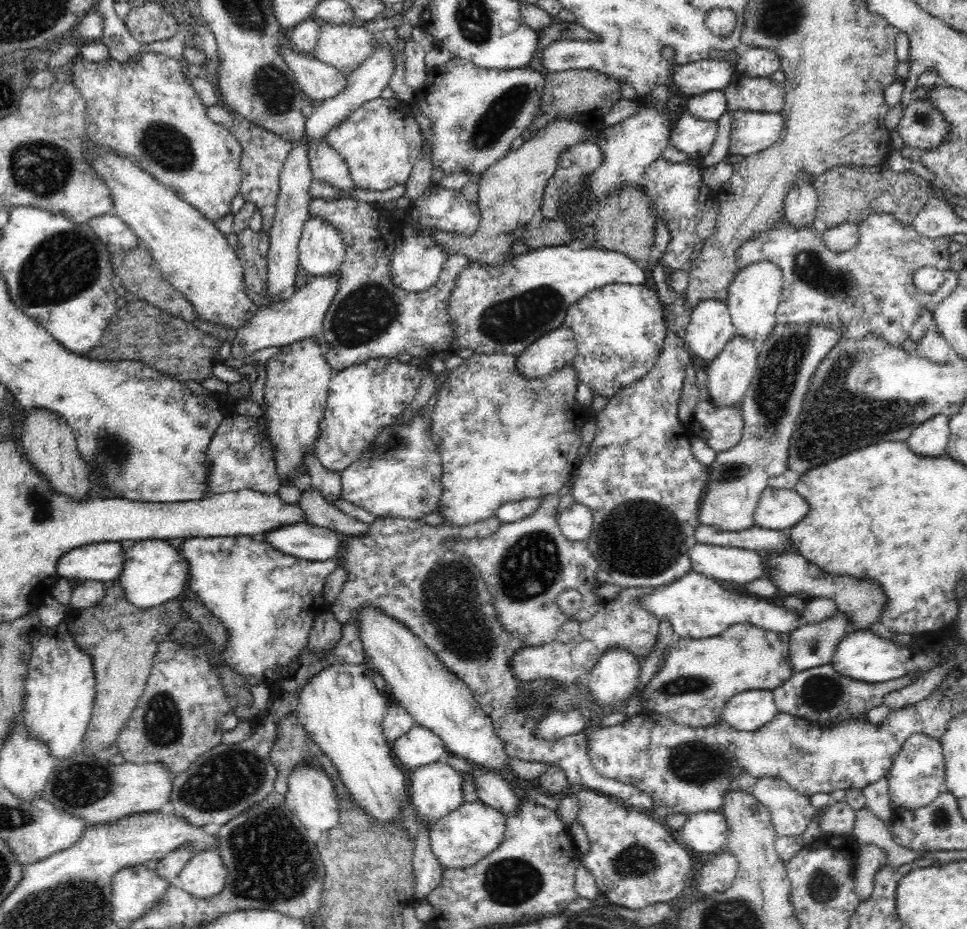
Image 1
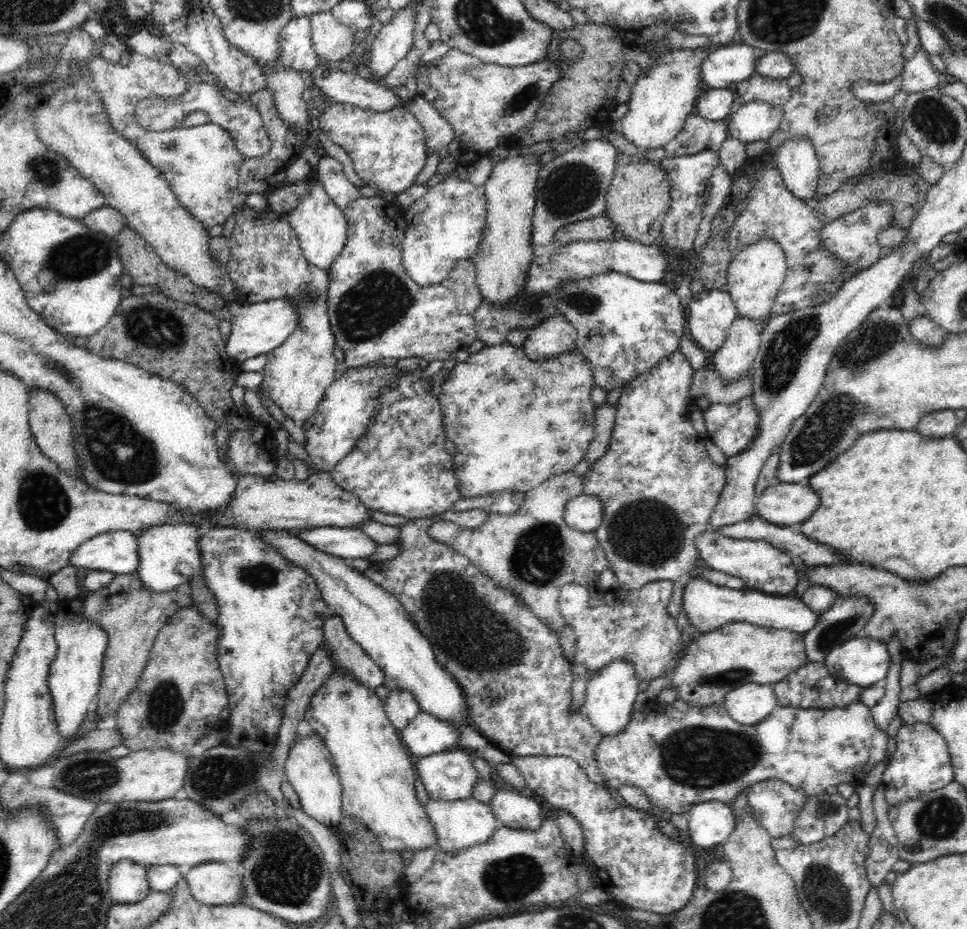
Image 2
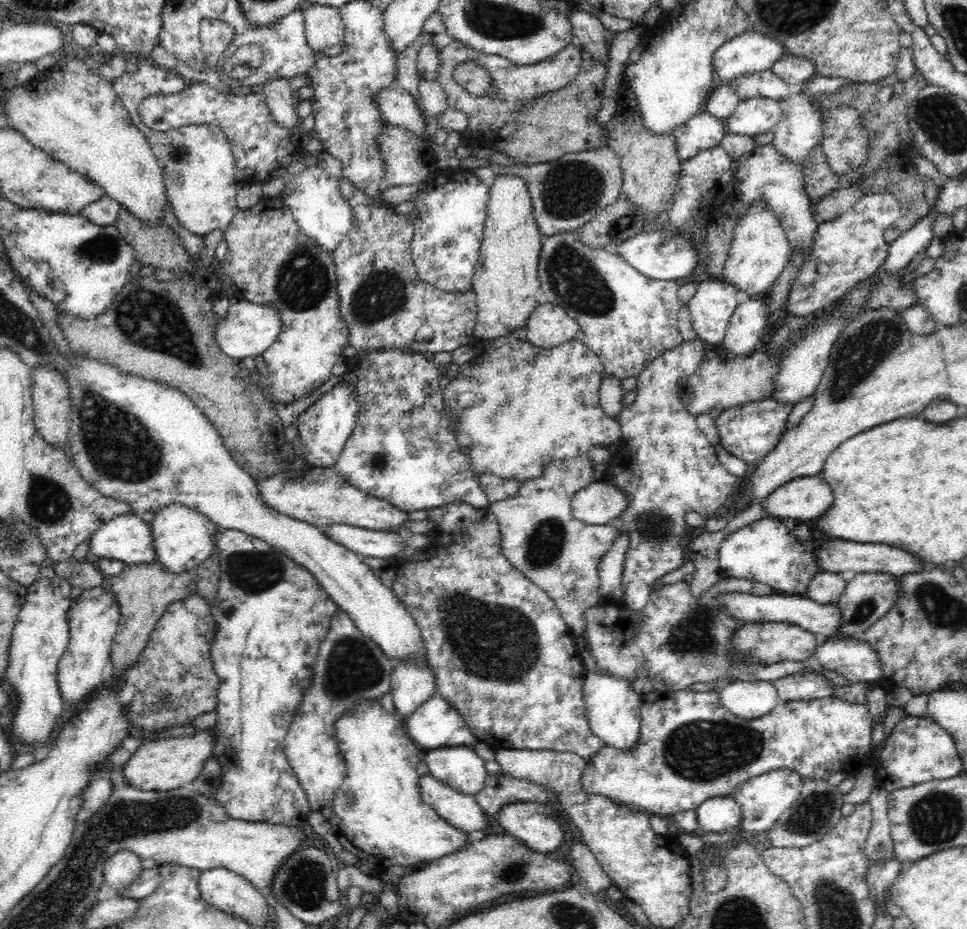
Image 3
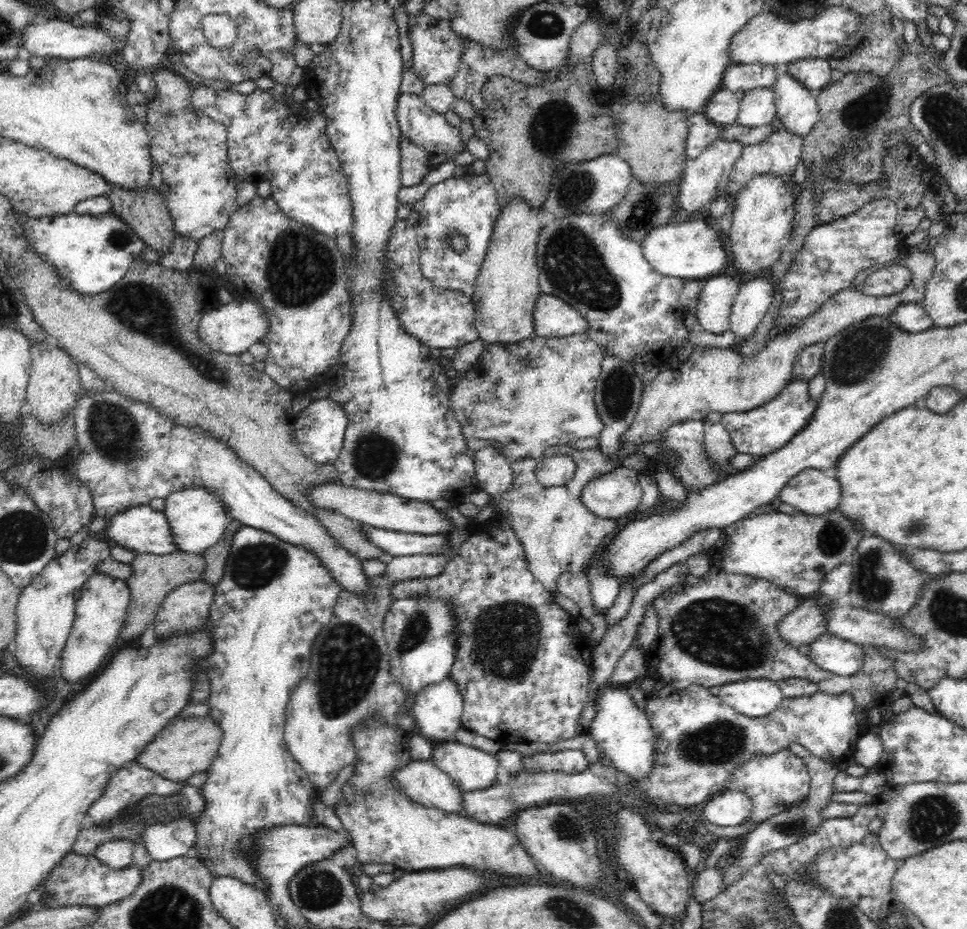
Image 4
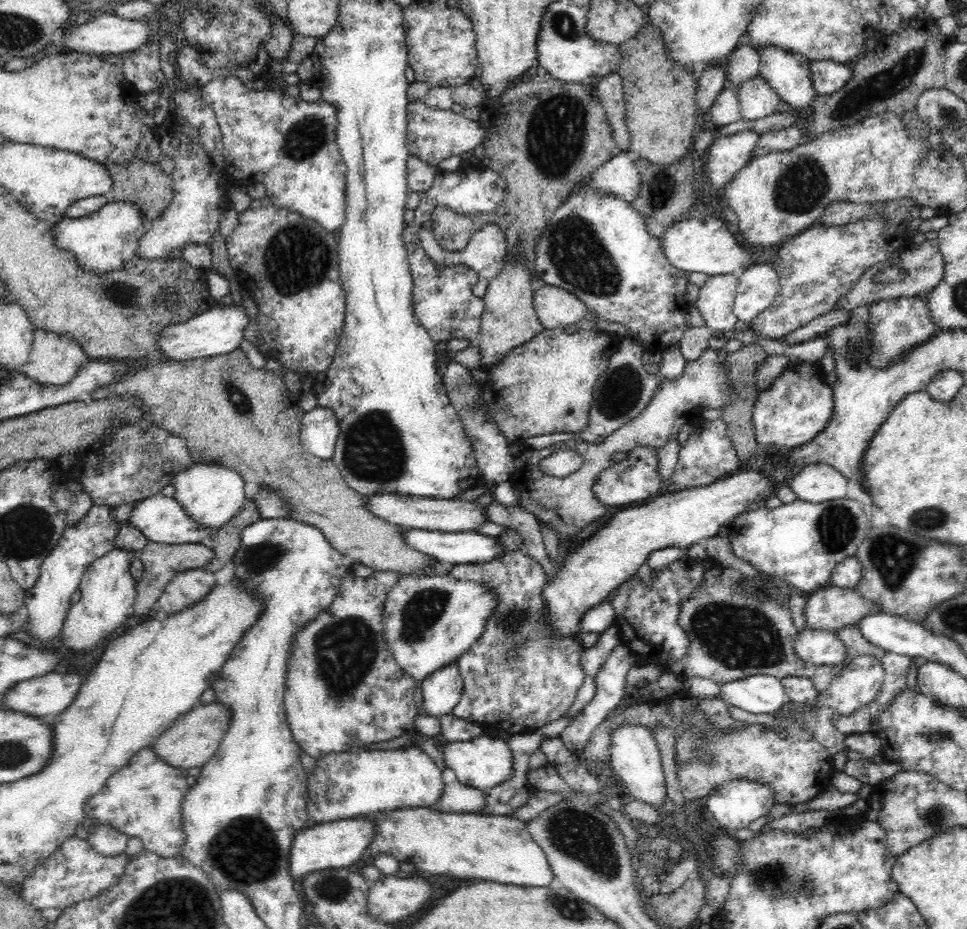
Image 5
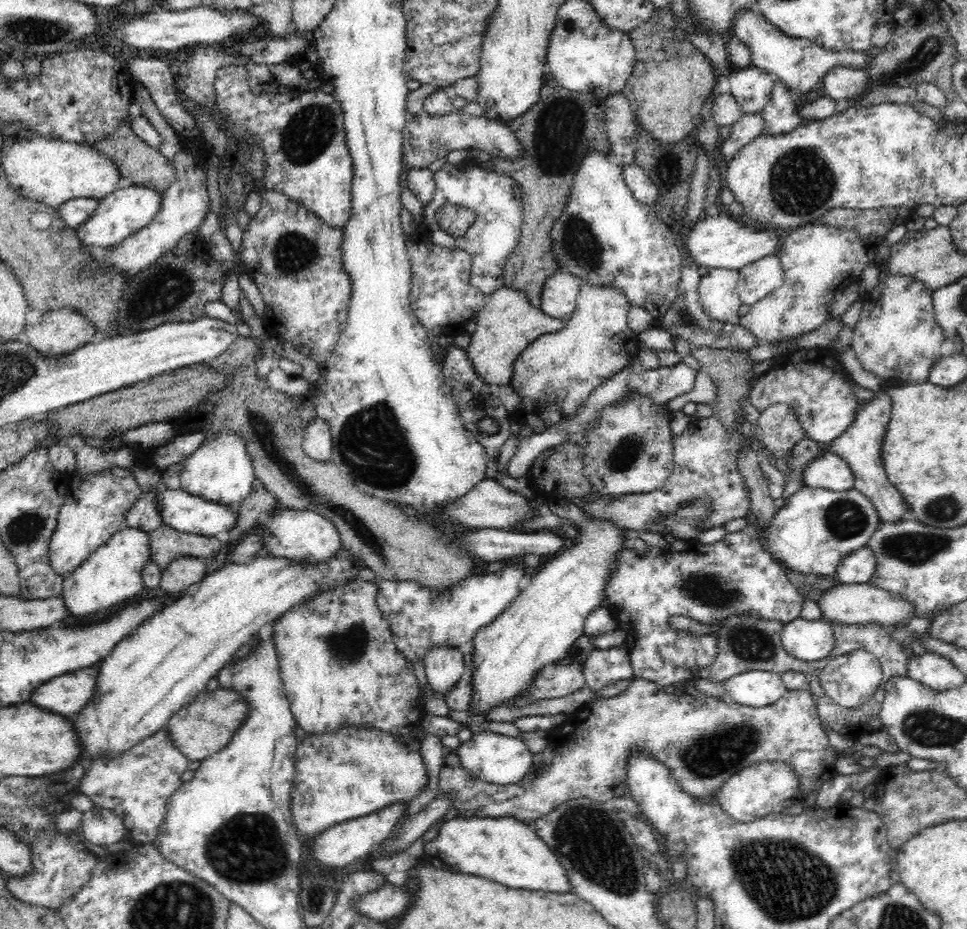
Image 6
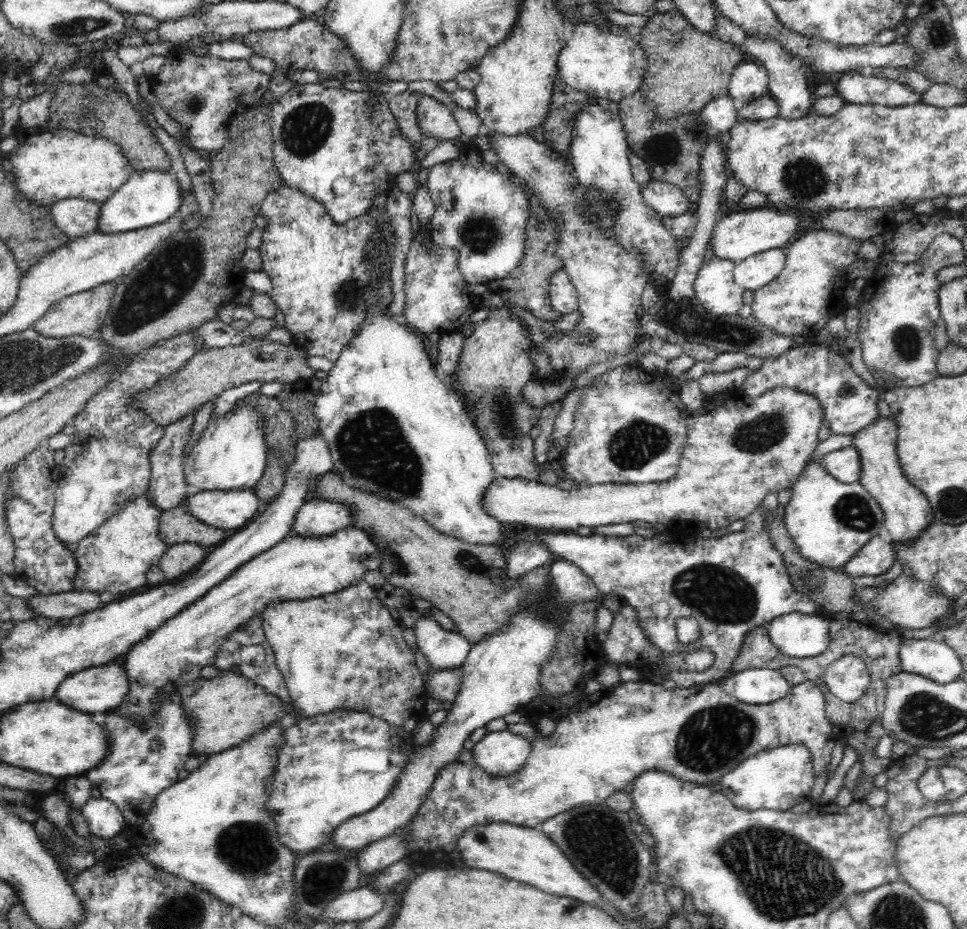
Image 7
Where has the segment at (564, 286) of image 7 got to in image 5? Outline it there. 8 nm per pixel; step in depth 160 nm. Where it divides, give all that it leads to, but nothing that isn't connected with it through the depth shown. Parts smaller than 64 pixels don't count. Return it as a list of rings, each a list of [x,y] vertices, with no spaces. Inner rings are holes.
[[[541,284],[534,292],[533,305],[540,324],[548,330],[563,330],[570,324],[576,324],[587,310],[583,300],[550,284]]]

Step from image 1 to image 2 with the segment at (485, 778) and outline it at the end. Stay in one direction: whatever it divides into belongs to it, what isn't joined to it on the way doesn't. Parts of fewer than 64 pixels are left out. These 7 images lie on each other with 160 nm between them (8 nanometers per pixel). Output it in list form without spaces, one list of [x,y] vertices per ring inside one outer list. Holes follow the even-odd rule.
[[[500,788],[490,799],[489,805],[500,825],[508,828],[532,831],[541,825],[544,818],[542,815],[544,810],[540,800],[526,797],[520,792]]]

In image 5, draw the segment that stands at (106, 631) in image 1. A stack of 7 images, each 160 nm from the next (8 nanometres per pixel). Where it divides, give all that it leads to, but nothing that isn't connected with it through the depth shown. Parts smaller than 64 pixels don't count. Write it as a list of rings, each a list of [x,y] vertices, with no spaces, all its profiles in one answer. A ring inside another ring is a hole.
[[[157,542],[146,543],[139,553],[140,560],[144,565],[142,576],[136,583],[136,598],[130,614],[133,616],[146,616],[155,613],[156,602],[160,598],[172,576],[176,572],[184,572],[188,568],[208,567],[209,562],[213,559],[214,551],[209,542],[196,544],[158,544]]]

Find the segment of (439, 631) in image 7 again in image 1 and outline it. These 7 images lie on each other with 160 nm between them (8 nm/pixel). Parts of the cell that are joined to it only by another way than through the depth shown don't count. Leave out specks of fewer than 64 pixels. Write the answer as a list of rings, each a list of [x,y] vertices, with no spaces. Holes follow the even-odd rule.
[[[414,725],[392,744],[393,757],[405,770],[432,764],[448,756],[444,741],[431,730]]]

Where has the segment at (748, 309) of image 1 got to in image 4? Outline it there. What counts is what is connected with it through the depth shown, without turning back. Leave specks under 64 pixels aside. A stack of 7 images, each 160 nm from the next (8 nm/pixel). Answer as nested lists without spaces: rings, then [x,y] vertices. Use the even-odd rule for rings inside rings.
[[[801,168],[796,174],[792,174],[792,178],[780,178],[771,174],[760,174],[754,180],[750,180],[746,184],[746,188],[742,188],[738,192],[736,199],[731,201],[733,209],[732,227],[728,238],[723,240],[723,247],[726,252],[732,250],[732,266],[738,270],[738,274],[744,276],[761,276],[764,272],[770,271],[772,264],[780,258],[780,254],[784,250],[784,246],[788,244],[789,235],[792,232],[792,223],[795,213],[795,202],[803,190],[805,177],[800,173]]]

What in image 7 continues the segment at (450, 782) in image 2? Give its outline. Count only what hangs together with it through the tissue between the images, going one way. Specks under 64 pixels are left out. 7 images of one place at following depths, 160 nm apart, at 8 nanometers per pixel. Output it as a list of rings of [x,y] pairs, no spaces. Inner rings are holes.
[[[508,729],[486,733],[470,750],[476,764],[492,776],[510,776],[524,768],[532,743]]]

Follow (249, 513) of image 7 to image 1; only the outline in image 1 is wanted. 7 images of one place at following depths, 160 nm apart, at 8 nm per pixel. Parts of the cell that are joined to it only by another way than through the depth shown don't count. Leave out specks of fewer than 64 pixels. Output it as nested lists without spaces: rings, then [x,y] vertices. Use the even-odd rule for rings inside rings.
[[[100,542],[85,544],[63,554],[56,564],[58,578],[84,582],[114,582],[122,572],[126,544]]]

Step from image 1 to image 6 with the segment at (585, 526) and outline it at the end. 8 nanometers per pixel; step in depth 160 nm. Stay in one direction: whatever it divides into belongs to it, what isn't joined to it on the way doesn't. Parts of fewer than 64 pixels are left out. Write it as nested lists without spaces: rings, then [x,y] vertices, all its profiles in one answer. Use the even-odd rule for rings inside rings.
[[[636,392],[629,397],[629,400],[606,406],[597,422],[587,427],[587,432],[584,434],[587,441],[584,446],[582,445],[584,476],[596,494],[620,497],[653,492],[664,487],[675,467],[673,459],[675,438],[672,435],[672,425],[670,425],[672,417],[666,408],[668,405],[654,404],[648,397],[638,397],[638,392]]]

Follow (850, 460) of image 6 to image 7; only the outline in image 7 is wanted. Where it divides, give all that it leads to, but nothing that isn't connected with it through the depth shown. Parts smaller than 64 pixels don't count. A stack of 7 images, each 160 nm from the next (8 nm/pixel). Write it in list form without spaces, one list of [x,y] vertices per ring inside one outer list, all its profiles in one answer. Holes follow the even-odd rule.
[[[891,416],[879,417],[868,428],[853,435],[852,445],[859,454],[861,472],[858,483],[876,500],[883,510],[892,540],[905,543],[917,539],[928,525],[936,522],[926,496],[922,495],[904,476],[896,452],[897,423]]]

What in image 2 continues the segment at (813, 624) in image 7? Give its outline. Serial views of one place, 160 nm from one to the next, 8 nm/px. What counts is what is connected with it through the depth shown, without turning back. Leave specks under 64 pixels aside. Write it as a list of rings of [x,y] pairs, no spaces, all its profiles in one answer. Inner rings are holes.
[[[859,635],[832,648],[822,663],[832,676],[862,688],[886,678],[890,653],[886,643]]]

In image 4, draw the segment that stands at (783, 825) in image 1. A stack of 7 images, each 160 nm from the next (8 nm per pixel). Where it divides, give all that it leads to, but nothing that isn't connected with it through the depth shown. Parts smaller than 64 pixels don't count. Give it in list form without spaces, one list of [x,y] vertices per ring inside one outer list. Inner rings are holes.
[[[789,749],[772,754],[758,754],[738,766],[726,780],[726,788],[743,792],[753,802],[748,821],[762,822],[791,806],[801,803],[809,795],[810,775],[804,761]]]

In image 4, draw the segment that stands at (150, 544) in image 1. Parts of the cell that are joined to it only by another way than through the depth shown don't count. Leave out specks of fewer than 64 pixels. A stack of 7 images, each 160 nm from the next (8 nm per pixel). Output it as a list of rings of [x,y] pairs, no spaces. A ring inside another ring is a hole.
[[[191,487],[170,494],[166,499],[164,514],[171,526],[172,538],[176,551],[185,553],[203,553],[214,546],[224,532],[227,512],[214,491],[206,487]]]

